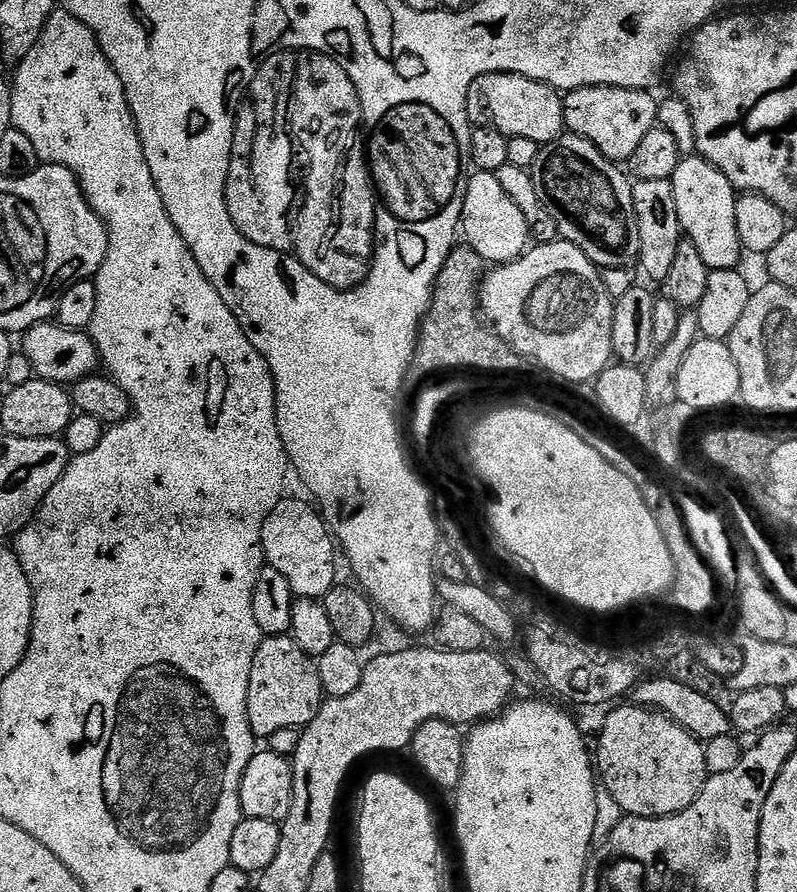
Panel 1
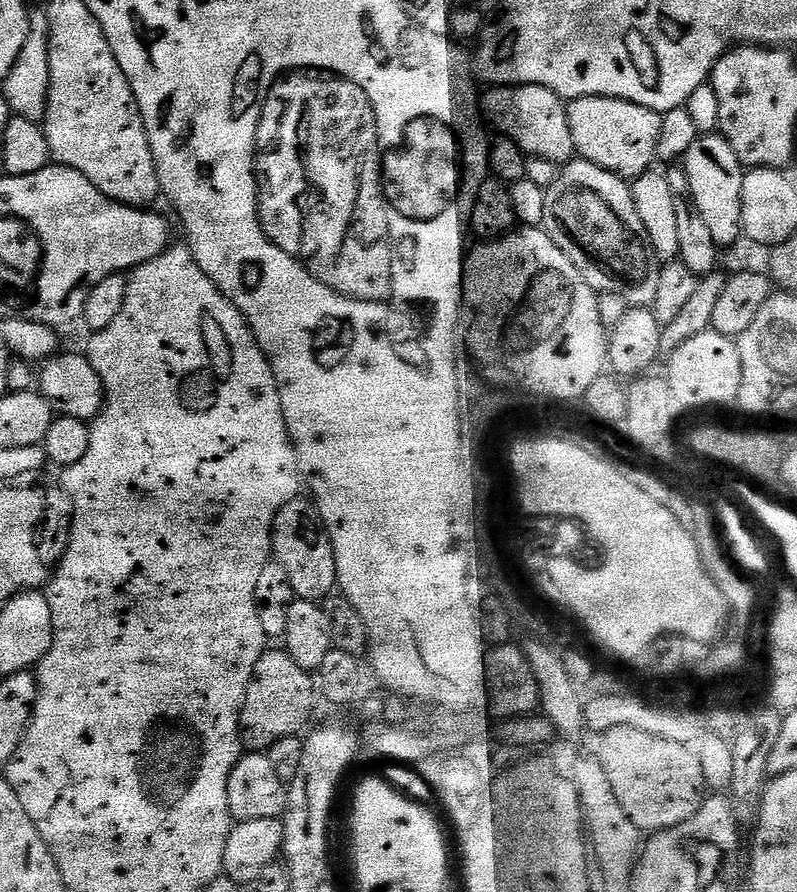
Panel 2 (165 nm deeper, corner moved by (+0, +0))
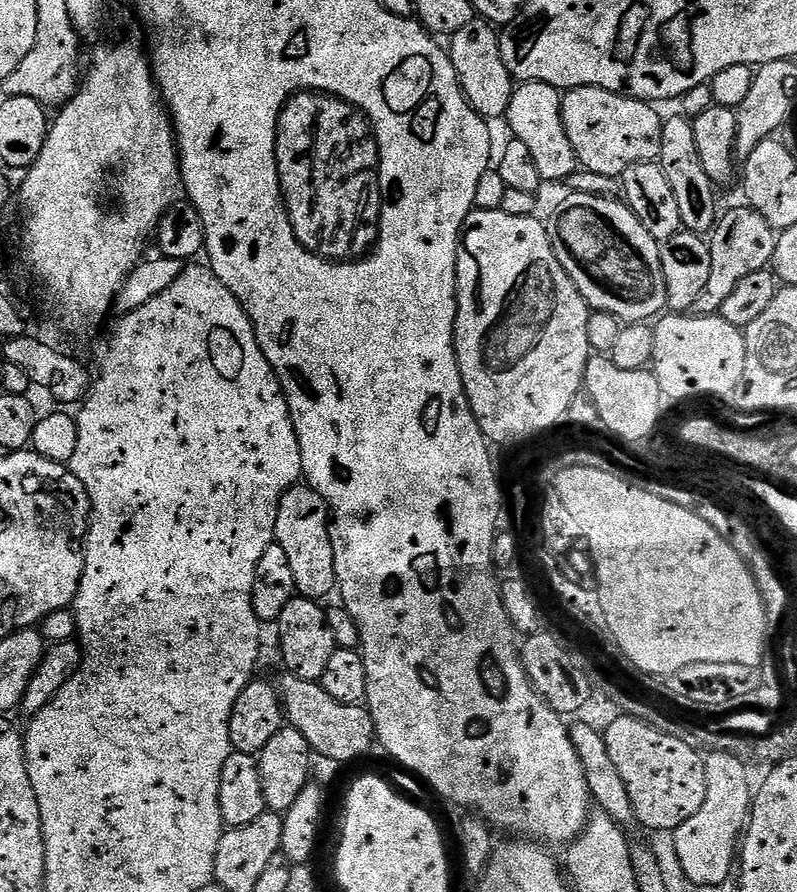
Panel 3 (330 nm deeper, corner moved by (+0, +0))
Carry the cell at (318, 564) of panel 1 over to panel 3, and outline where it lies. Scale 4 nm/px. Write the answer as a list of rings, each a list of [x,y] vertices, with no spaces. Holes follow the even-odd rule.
[[[307,486],[289,488],[288,493],[280,499],[278,514],[276,515],[275,543],[286,550],[286,558],[290,562],[290,570],[294,570],[296,591],[307,600],[323,601],[323,596],[328,596],[337,591],[336,571],[334,570],[334,546],[330,542],[330,513],[328,503],[324,501],[315,490]]]

